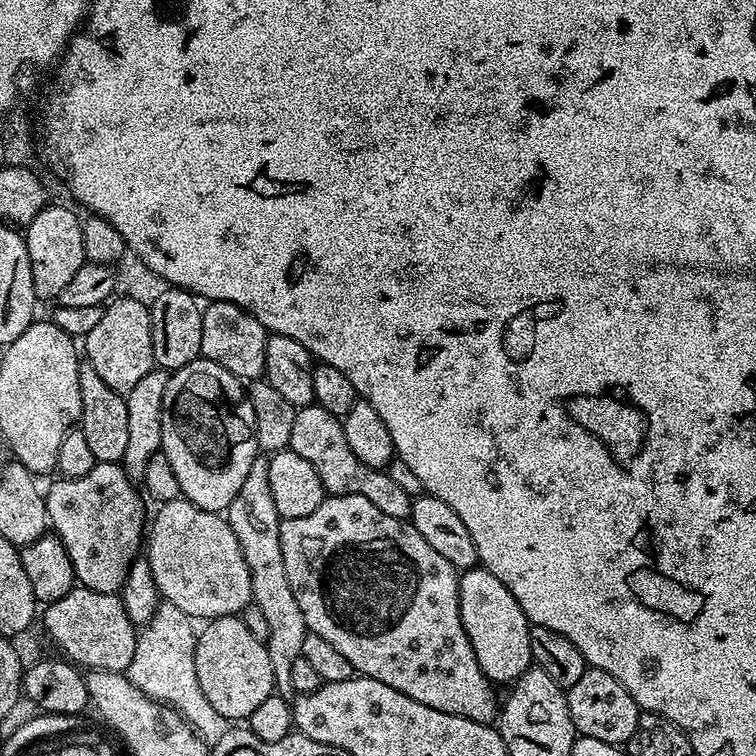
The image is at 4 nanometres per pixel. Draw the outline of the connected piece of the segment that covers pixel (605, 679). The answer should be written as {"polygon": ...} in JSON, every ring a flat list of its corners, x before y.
{"polygon":[[588,666,585,667,582,678,578,678,574,686,567,688,566,695,570,706,570,718,580,736,598,738,598,742,617,746,627,745,630,734,634,734,634,726,638,726,642,710,634,702,626,686,618,682,618,678,606,674,606,670]]}

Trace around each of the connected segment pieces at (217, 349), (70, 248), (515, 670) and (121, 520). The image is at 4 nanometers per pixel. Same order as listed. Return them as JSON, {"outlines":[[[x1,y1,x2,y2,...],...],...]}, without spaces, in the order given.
{"outlines":[[[213,300,202,308,202,350,203,359,230,370,241,382,251,382,263,377,266,362,266,342,269,331,254,318,251,312,225,300]],[[45,203,44,209,26,226,24,245,30,258,30,274,34,290,41,301,51,301,74,279,86,263,82,250,82,220,64,204]],[[483,566,467,569,460,576,460,613,466,638,474,650,474,658,487,680,493,685,511,685,530,666,530,627,522,606]],[[97,462,90,474,73,480,56,478,46,488,51,531,66,546,77,581,90,590,119,593,146,536,145,501,123,470,120,464]]]}

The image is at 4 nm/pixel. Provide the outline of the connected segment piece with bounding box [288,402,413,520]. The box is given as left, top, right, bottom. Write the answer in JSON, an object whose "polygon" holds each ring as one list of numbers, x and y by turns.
{"polygon":[[314,402,305,408,298,408,288,448,298,454,298,458,306,458,306,462,314,466,318,478,322,478,322,486,327,495,358,494,374,502,374,506,378,506,382,514,390,514,390,518,408,520,411,517,413,497,408,496,402,486,396,485,394,478,390,478,387,471,366,466,366,462,361,462,355,456,354,450,350,450,350,445,346,443,341,417,322,410]]}

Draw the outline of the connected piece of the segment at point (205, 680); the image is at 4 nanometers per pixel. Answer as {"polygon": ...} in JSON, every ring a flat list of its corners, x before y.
{"polygon":[[239,615,207,621,199,629,194,650,194,670,207,701,229,722,247,721,261,702,274,695,276,679,270,666,267,643,254,638]]}

